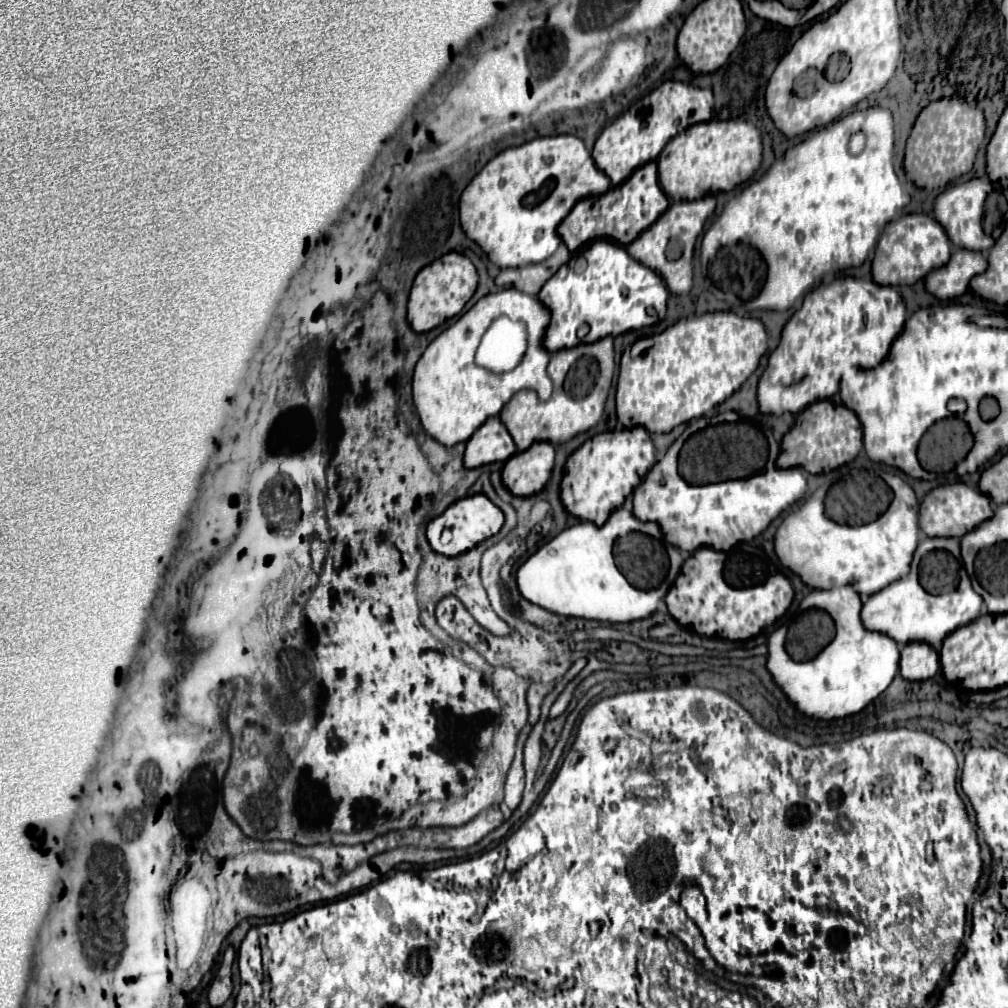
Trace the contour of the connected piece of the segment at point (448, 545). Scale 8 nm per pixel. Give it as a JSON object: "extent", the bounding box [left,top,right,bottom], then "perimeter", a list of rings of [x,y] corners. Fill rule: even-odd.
{"extent":[426,495,504,557],"perimeter":[[[472,495],[472,497],[464,497],[452,503],[440,517],[430,521],[426,535],[436,553],[442,553],[446,557],[456,557],[470,551],[472,547],[486,541],[488,537],[496,535],[502,525],[504,525],[504,513],[486,495]],[[444,531],[450,533],[450,539],[442,537]]]}

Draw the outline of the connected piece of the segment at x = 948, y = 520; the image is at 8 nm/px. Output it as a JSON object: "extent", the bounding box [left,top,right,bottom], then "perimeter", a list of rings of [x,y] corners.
{"extent":[920,483,994,537],"perimeter":[[[956,483],[956,485],[942,485],[932,489],[924,501],[920,503],[920,529],[928,537],[962,537],[968,531],[976,529],[980,523],[988,521],[994,515],[992,511],[992,501],[988,495],[980,493],[974,487],[968,487],[966,483]]]}

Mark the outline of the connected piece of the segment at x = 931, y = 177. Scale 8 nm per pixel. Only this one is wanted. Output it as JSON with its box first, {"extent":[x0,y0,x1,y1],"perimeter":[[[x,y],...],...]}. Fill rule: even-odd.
{"extent":[904,99,986,189],"perimeter":[[[938,99],[938,101],[930,103],[918,115],[914,129],[912,129],[908,143],[906,143],[904,169],[906,169],[908,177],[922,189],[942,189],[942,187],[946,187],[952,179],[958,179],[960,175],[964,175],[972,169],[976,153],[982,145],[984,133],[986,133],[986,119],[984,119],[984,113],[980,109],[970,107],[968,103],[964,103],[960,99]]]}

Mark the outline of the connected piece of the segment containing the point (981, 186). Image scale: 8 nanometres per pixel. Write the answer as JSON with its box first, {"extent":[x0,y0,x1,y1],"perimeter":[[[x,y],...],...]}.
{"extent":[934,179,994,251],"perimeter":[[[970,179],[966,183],[960,185],[952,185],[946,191],[942,191],[936,199],[934,205],[934,213],[938,223],[946,229],[950,241],[956,247],[962,249],[972,249],[972,251],[986,251],[994,245],[994,237],[988,237],[982,231],[982,213],[984,213],[984,201],[986,195],[992,191],[992,183],[984,181],[984,179]]]}

